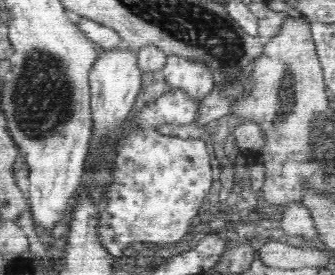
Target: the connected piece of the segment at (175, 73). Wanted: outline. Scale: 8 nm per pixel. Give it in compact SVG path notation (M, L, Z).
M171 54L164 65L163 75L170 89L181 88L200 103L213 89L211 70L205 62L191 60L189 57Z

